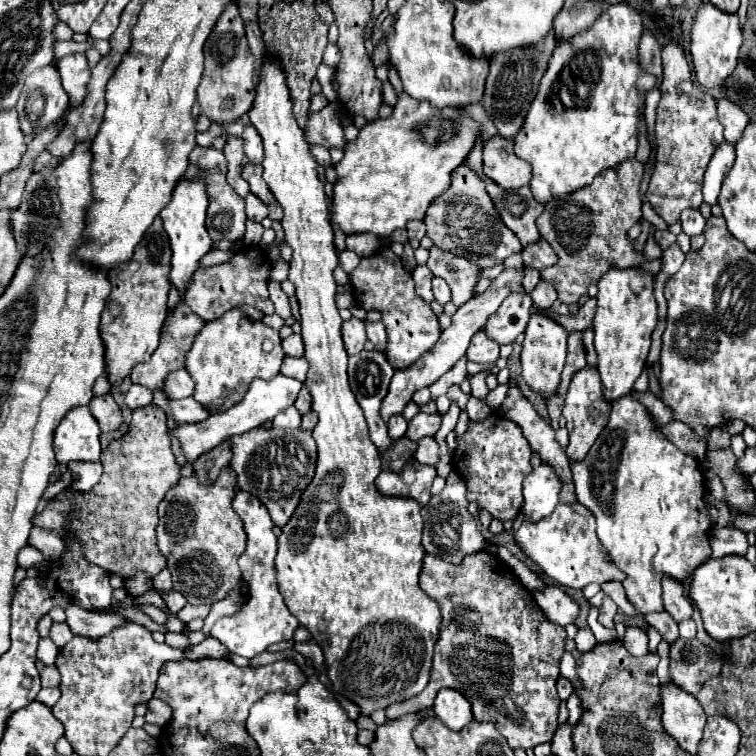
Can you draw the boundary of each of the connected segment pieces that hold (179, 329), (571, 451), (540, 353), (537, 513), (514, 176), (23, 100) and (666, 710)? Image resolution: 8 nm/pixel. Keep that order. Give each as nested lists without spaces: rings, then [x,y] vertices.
[[[180,302],[180,304],[168,314],[168,318],[164,320],[158,348],[154,350],[150,362],[144,362],[144,364],[138,364],[138,366],[132,368],[132,372],[130,372],[132,382],[134,382],[134,384],[140,384],[140,386],[144,386],[144,388],[150,388],[150,390],[152,390],[152,388],[162,388],[166,376],[168,376],[172,370],[184,368],[184,354],[192,348],[192,342],[194,342],[196,334],[204,328],[204,324],[206,324],[204,320],[200,320],[186,304]]]
[[[586,364],[572,376],[570,388],[564,398],[562,416],[566,418],[566,428],[570,434],[570,446],[566,448],[566,456],[570,460],[582,460],[586,452],[590,450],[590,446],[594,444],[594,440],[598,438],[598,434],[602,432],[602,428],[606,426],[608,416],[610,416],[610,402],[602,394],[602,382],[600,382],[600,374],[596,366]]]
[[[538,312],[530,316],[528,328],[526,328],[526,340],[522,342],[522,354],[520,354],[520,364],[522,364],[522,378],[530,386],[530,390],[542,398],[548,400],[558,392],[560,386],[560,374],[564,368],[564,358],[566,358],[566,330],[558,326],[552,318],[546,318]]]
[[[542,462],[526,476],[522,512],[534,520],[550,516],[558,504],[562,486],[564,482],[556,474],[556,468],[548,462]]]
[[[500,134],[484,144],[484,172],[508,190],[528,186],[532,178],[532,166],[514,154],[514,140],[502,138]]]
[[[56,64],[34,70],[22,88],[16,110],[20,114],[20,126],[24,134],[36,134],[50,122],[58,122],[68,106],[68,94],[62,88],[62,78]]]
[[[674,682],[660,684],[662,694],[662,724],[664,730],[690,754],[696,754],[696,746],[706,726],[706,714],[698,700],[678,688]]]

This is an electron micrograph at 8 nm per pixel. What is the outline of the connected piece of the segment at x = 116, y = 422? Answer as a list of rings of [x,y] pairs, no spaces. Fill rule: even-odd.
[[[112,394],[94,396],[88,406],[90,406],[94,418],[98,420],[102,432],[112,432],[122,424],[122,412],[120,412],[120,406],[114,402]]]

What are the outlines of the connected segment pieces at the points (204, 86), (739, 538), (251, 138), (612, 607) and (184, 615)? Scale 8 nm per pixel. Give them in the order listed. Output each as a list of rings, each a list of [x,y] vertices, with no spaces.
[[[230,2],[218,22],[214,24],[206,44],[204,44],[204,74],[198,86],[200,112],[212,122],[232,122],[252,108],[256,96],[256,74],[252,66],[252,54],[248,50],[248,40],[244,32],[244,22],[240,18],[236,2]]]
[[[720,528],[710,534],[710,548],[712,548],[712,558],[724,558],[730,554],[746,556],[748,552],[748,540],[742,530],[736,528]]]
[[[246,124],[246,130],[244,130],[242,138],[244,138],[246,158],[248,158],[252,164],[260,164],[262,158],[264,158],[264,146],[262,146],[262,138],[260,138],[258,130],[254,130],[252,124]]]
[[[604,598],[604,602],[602,602],[602,605],[600,606],[600,616],[598,616],[598,622],[606,628],[614,628],[616,610],[618,610],[616,602],[612,602],[612,598]]]
[[[186,604],[180,612],[178,612],[178,618],[182,622],[190,622],[194,618],[206,618],[210,612],[210,604],[204,604],[204,606],[192,606],[192,604]]]

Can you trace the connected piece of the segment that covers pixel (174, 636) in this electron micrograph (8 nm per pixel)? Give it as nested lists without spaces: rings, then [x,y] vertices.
[[[166,632],[165,643],[174,648],[186,648],[188,636],[184,636],[183,633]]]

